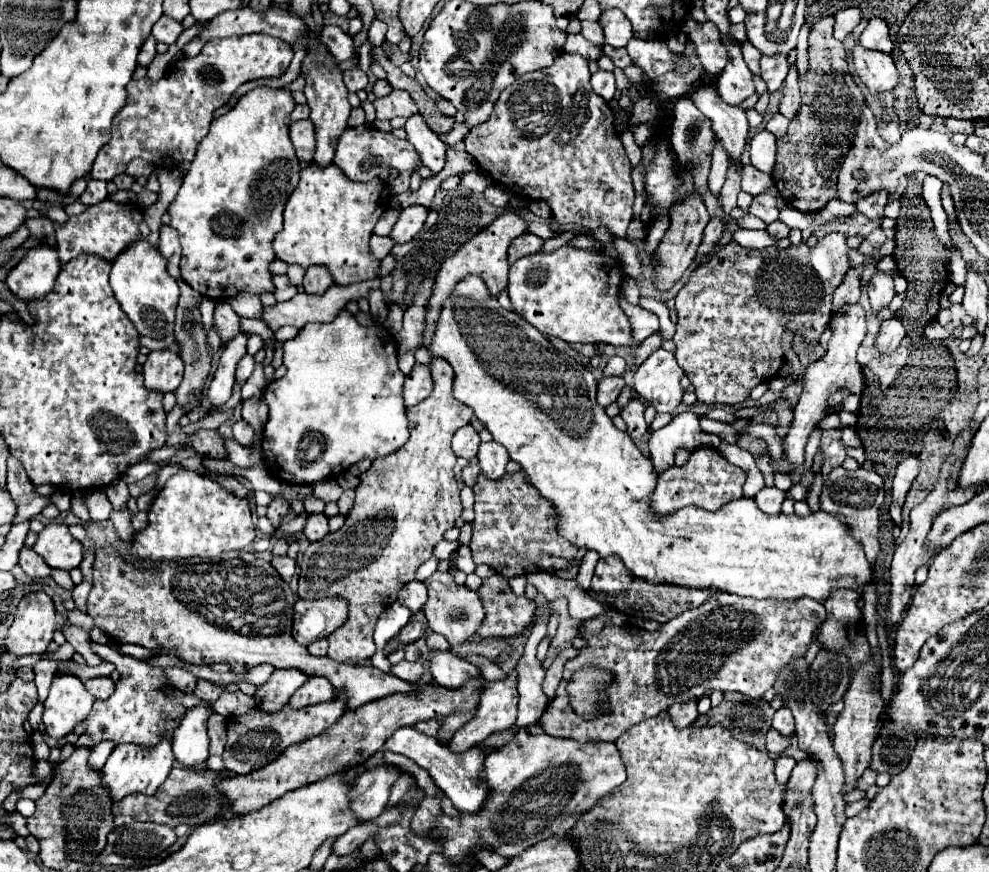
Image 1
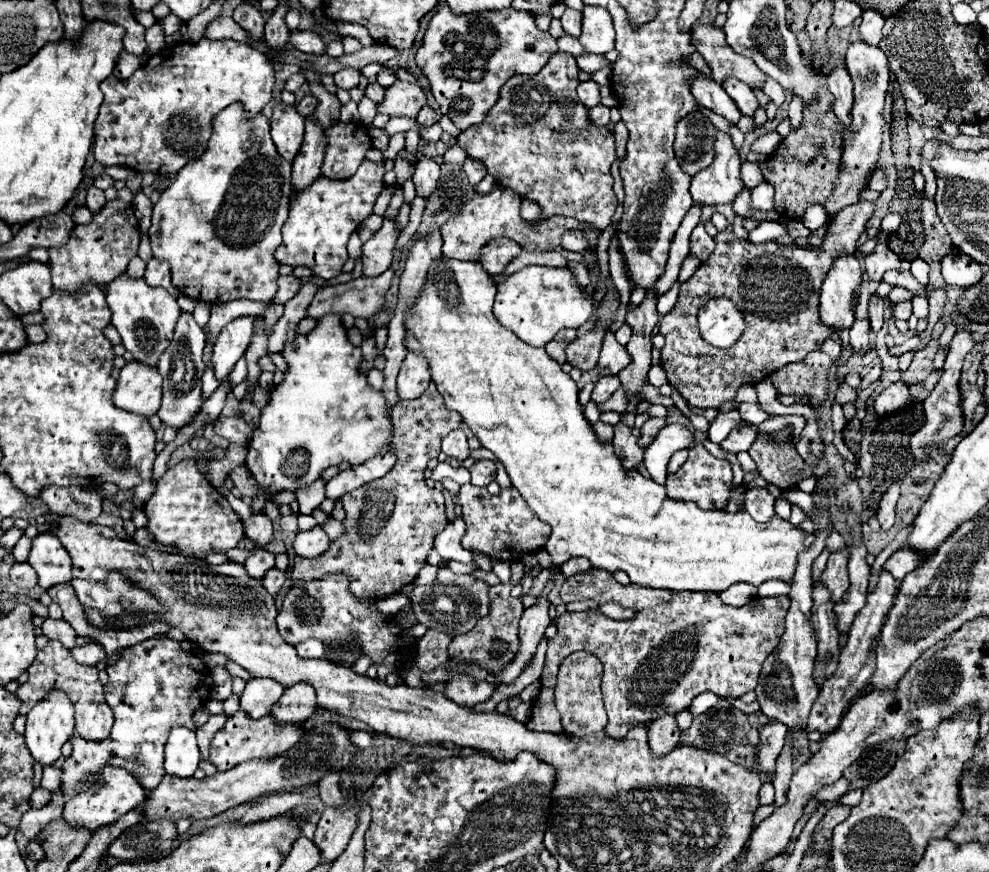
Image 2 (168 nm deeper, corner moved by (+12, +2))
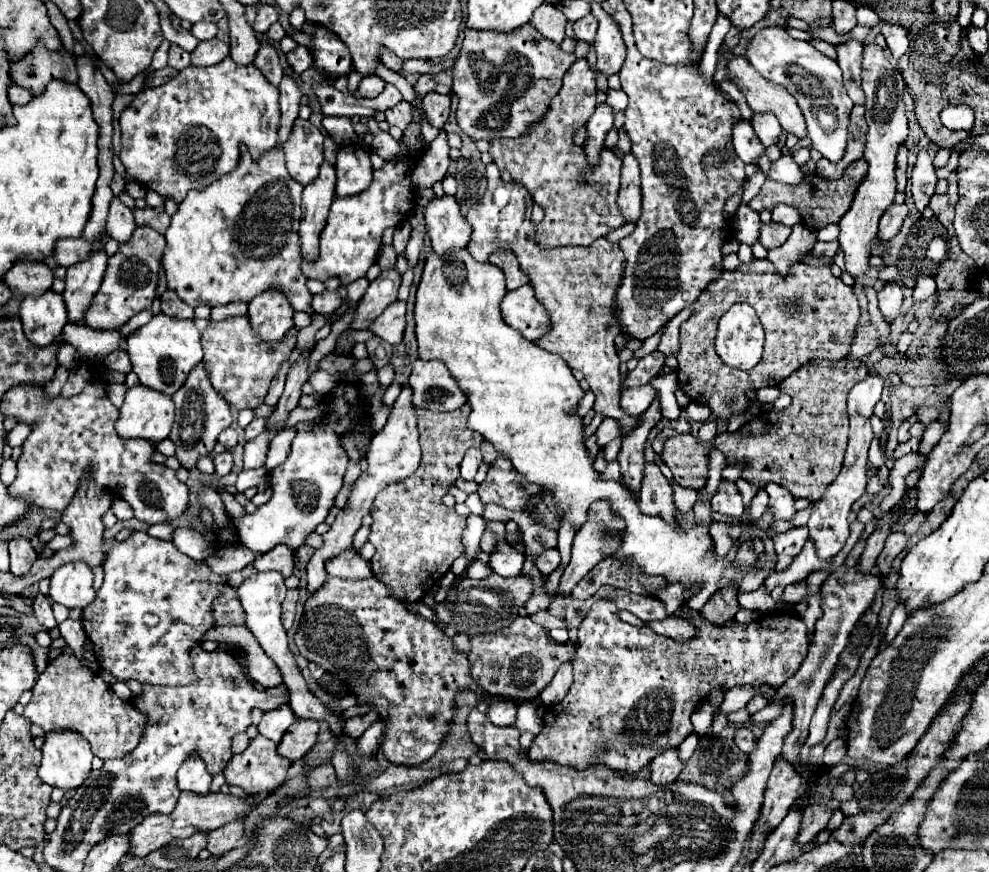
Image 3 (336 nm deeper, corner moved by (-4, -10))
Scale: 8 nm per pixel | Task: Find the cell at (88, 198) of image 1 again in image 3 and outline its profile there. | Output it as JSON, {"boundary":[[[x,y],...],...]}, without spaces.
{"boundary":[[[116,196],[110,202],[108,210],[108,222],[106,222],[106,232],[120,244],[128,242],[132,238],[132,232],[136,230],[134,214],[128,206],[124,206]]]}

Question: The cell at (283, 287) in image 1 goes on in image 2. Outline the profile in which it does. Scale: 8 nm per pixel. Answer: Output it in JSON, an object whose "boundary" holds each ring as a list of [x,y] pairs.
{"boundary":[[[292,274],[290,276],[280,276],[278,278],[278,292],[274,296],[276,304],[284,304],[296,294],[296,288],[300,288],[300,280],[296,280]]]}

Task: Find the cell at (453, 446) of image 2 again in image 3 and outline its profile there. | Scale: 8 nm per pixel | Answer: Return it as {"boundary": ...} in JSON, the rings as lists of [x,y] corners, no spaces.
{"boundary":[[[470,448],[462,460],[462,466],[460,466],[460,472],[462,472],[462,478],[466,480],[474,480],[476,472],[478,472],[478,466],[482,464],[482,454],[478,448]]]}

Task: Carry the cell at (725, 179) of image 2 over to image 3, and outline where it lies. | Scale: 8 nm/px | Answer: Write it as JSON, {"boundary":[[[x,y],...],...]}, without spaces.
{"boundary":[[[740,204],[734,216],[734,238],[738,242],[744,242],[748,246],[756,244],[760,240],[760,216],[758,212],[752,212],[752,208],[748,208],[746,204]]]}

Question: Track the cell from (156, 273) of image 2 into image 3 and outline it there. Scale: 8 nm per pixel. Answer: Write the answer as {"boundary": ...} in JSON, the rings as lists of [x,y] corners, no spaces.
{"boundary":[[[166,290],[166,292],[162,294],[162,314],[170,316],[170,318],[176,318],[176,320],[186,320],[186,318],[192,318],[192,316],[194,316],[194,310],[188,308],[188,306],[176,296],[176,292]]]}

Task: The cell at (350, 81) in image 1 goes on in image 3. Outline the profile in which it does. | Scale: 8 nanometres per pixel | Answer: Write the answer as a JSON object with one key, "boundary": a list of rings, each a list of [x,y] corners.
{"boundary":[[[374,74],[374,76],[366,76],[366,78],[362,78],[362,82],[360,82],[358,94],[360,94],[362,98],[376,98],[376,96],[384,90],[384,86],[386,86],[386,82],[384,82],[382,78],[378,78],[376,74]]]}

